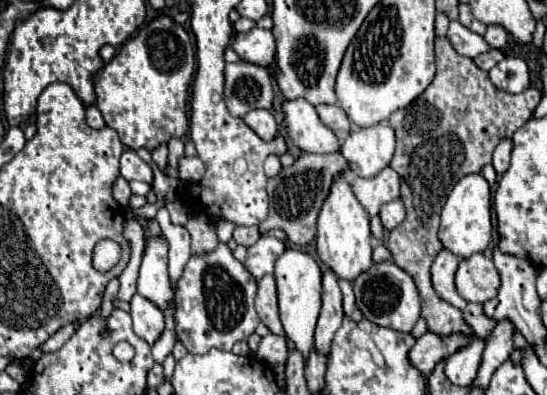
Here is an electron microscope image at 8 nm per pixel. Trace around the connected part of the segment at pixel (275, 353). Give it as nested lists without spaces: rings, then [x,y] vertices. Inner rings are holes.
[[[268,334],[262,338],[260,348],[258,348],[258,360],[266,362],[266,364],[278,364],[284,362],[288,356],[288,348],[286,348],[286,336],[280,334]]]

